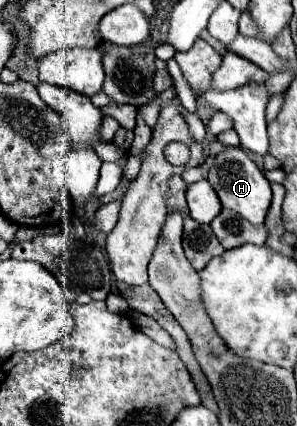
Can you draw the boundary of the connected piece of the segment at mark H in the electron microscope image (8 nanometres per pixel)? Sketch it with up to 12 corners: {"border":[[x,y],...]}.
{"border":[[239,147],[207,181],[225,209],[263,225],[271,185]]}

